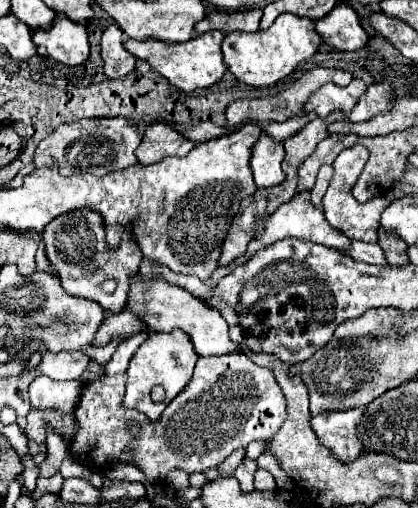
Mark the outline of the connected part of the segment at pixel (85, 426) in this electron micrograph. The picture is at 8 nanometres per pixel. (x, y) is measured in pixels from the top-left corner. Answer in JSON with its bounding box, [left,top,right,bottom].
[70,355,286,485]

